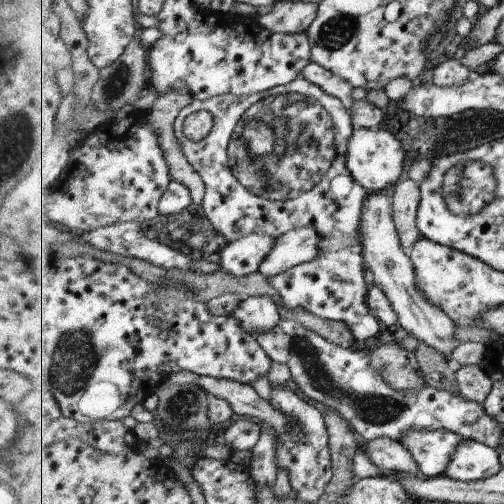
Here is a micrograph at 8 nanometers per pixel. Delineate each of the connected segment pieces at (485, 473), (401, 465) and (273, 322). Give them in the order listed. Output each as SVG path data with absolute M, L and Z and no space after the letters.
M463 439L443 475L458 481L473 482L492 477L502 469L497 449L473 439Z
M379 437L362 442L366 455L383 472L407 473L414 476L420 474L420 468L410 450L398 440Z
M268 296L244 299L231 316L252 335L263 335L273 331L283 319L278 304Z

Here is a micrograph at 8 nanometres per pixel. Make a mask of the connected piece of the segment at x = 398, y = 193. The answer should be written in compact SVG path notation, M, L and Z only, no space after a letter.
M403 178L393 192L393 218L406 250L422 236L417 224L421 195L420 184L411 178Z

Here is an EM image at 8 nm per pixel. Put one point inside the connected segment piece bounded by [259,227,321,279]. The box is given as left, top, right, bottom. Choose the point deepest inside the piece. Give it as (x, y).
(302, 245)

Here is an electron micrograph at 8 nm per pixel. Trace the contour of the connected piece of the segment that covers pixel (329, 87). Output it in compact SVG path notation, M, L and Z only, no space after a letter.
M313 61L306 66L306 70L302 74L313 84L320 86L327 94L340 98L349 110L353 106L355 100L351 94L353 94L354 86L339 75Z

